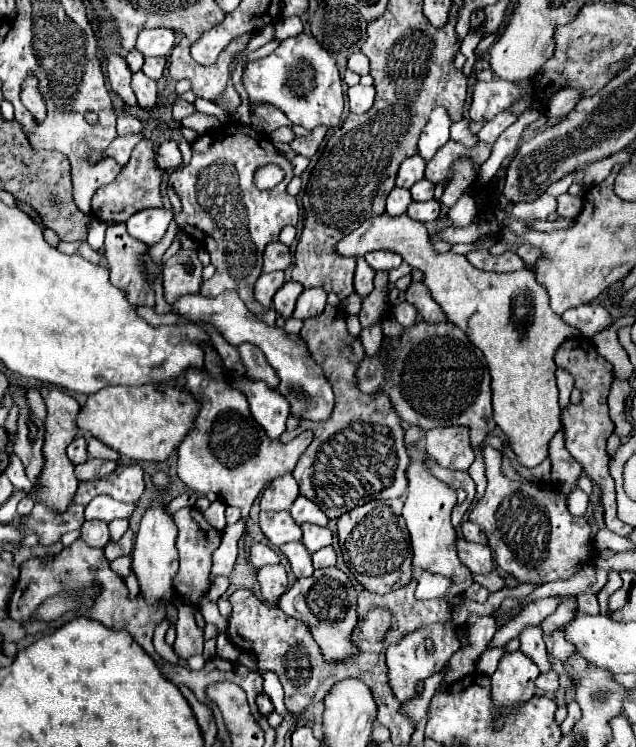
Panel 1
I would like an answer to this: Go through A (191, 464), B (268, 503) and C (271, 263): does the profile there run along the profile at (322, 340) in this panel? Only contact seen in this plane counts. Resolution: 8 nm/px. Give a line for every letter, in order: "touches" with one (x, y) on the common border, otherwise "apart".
A: touches (304, 451)
B: touches (296, 483)
C: apart

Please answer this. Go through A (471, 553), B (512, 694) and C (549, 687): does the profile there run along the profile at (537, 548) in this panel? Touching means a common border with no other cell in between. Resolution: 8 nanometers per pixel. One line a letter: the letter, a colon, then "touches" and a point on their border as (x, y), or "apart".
A: touches (492, 554)
B: apart
C: apart

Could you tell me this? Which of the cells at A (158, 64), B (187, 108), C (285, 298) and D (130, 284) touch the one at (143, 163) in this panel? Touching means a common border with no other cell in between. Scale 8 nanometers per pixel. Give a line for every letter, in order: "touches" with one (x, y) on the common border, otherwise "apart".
A: apart
B: apart
C: apart
D: touches (116, 222)

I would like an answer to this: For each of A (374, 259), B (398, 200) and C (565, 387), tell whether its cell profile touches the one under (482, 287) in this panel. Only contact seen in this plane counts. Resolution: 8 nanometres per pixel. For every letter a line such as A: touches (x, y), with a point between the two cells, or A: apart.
A: touches (386, 250)
B: touches (394, 215)
C: touches (557, 390)

